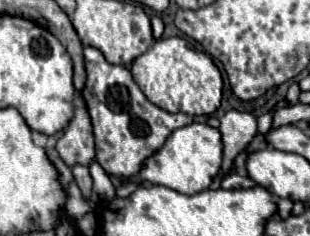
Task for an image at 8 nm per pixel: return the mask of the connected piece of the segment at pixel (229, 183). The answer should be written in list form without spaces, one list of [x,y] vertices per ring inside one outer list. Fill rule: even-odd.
[[[236,173],[226,175],[220,183],[222,189],[248,189],[248,187],[254,187],[254,185],[256,183],[250,177],[242,177],[242,175],[236,175]]]

